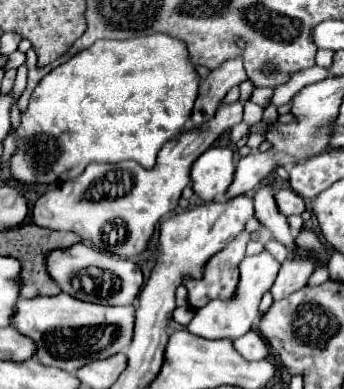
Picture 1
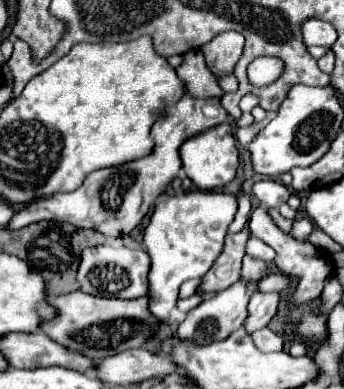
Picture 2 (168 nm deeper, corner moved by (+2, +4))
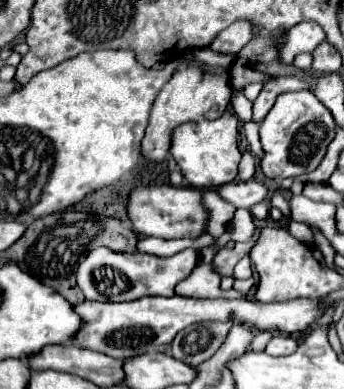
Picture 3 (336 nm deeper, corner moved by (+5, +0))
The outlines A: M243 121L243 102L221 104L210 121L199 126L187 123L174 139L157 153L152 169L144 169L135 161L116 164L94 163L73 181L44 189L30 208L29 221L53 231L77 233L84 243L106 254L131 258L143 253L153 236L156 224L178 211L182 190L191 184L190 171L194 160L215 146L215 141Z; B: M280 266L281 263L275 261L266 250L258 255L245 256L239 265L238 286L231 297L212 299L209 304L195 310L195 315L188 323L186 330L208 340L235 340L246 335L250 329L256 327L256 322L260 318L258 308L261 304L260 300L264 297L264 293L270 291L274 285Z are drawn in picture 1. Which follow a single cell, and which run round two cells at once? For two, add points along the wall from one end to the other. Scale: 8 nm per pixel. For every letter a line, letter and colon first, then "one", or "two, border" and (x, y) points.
A: one
B: one

